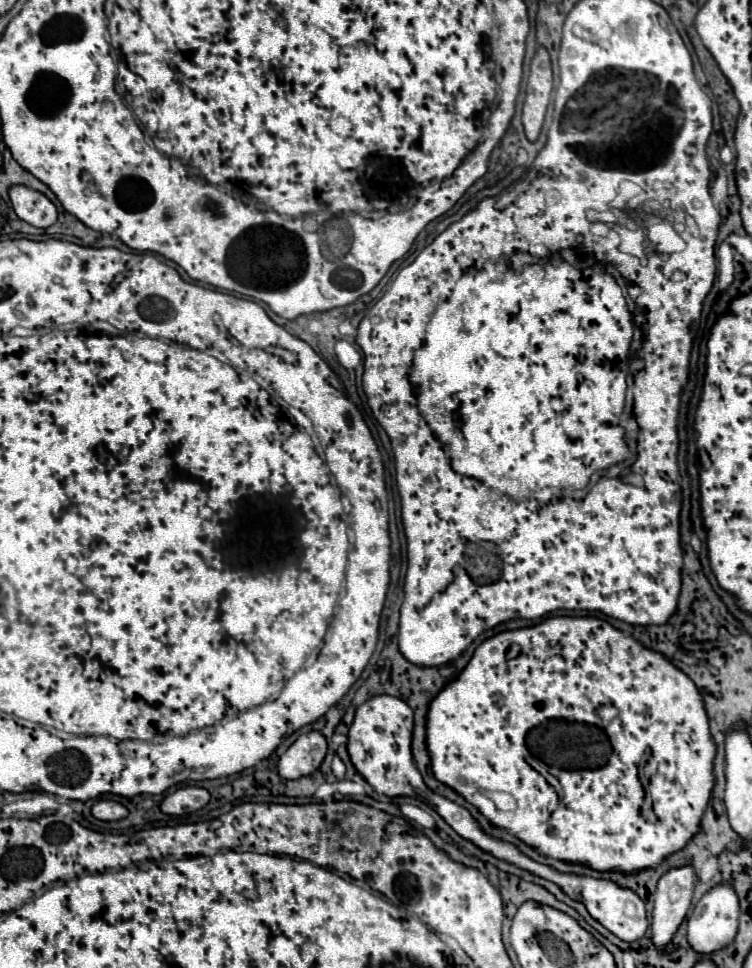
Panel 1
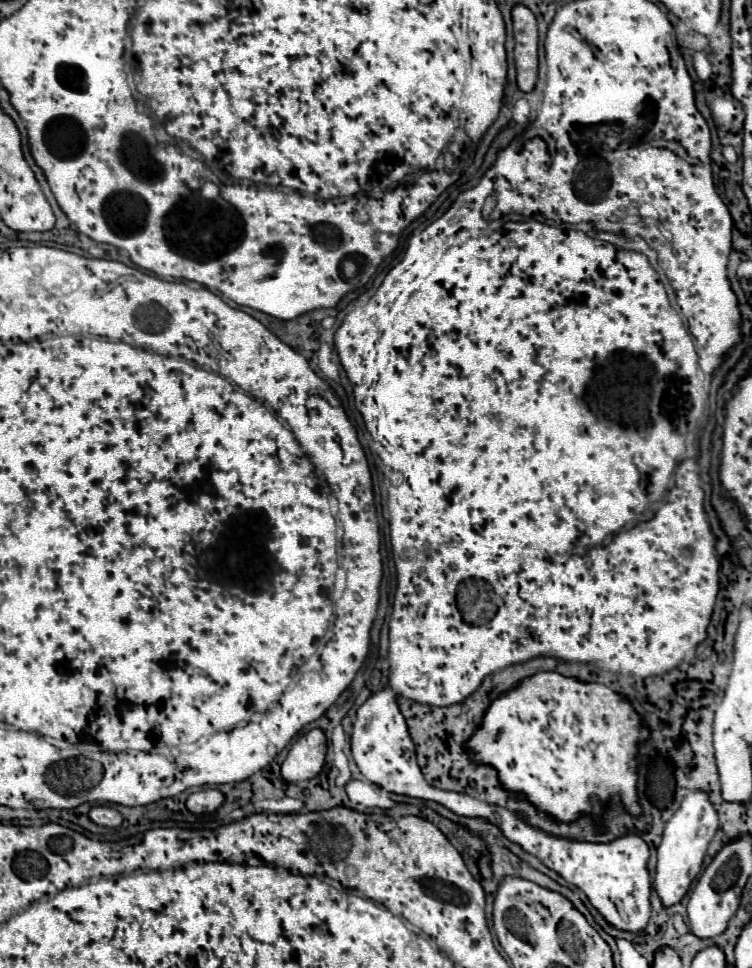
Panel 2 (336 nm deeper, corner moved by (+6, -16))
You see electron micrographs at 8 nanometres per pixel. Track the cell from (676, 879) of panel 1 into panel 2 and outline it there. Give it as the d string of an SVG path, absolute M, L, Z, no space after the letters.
M690 792L684 798L682 806L676 810L676 814L668 820L664 834L662 834L662 844L658 846L654 890L660 896L660 902L664 908L678 904L686 896L692 880L702 870L708 844L714 838L716 830L718 830L718 814L714 806L710 804L708 796L704 792Z

